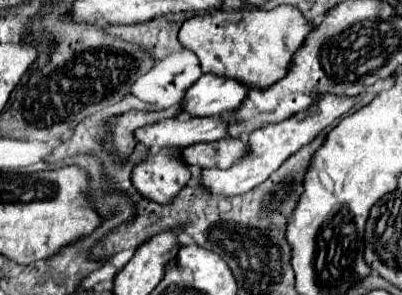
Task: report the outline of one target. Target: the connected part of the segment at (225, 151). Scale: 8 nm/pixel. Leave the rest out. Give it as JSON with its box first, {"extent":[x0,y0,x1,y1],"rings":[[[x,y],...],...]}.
{"extent":[180,139,246,167],"rings":[[[220,139],[214,143],[202,143],[202,145],[190,145],[186,149],[180,149],[180,159],[190,167],[230,167],[234,161],[242,159],[242,153],[246,153],[246,145],[238,141]]]}

